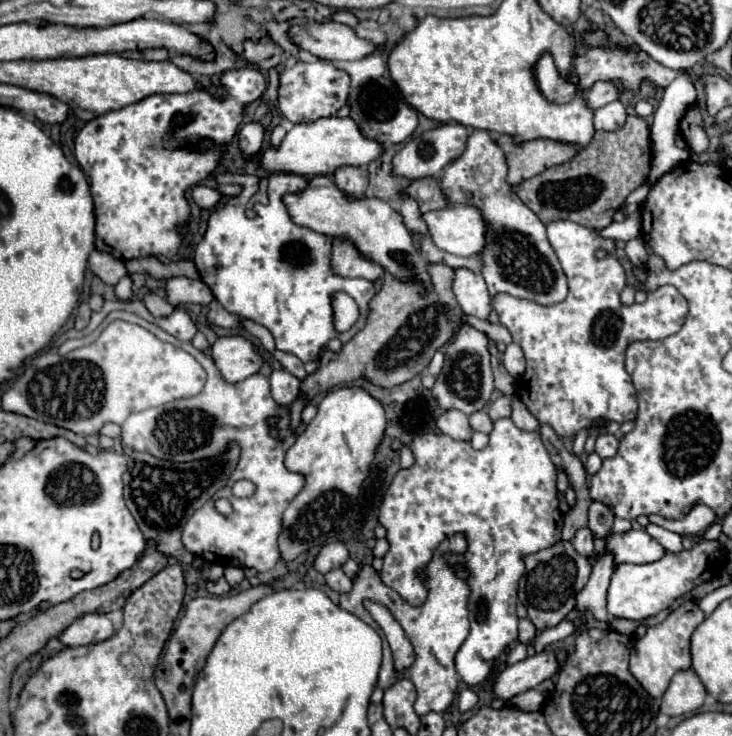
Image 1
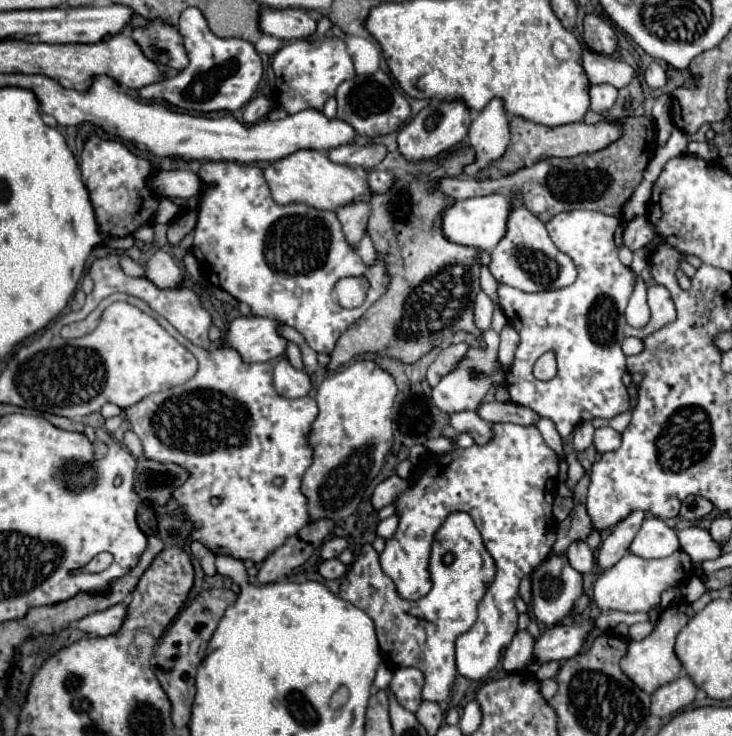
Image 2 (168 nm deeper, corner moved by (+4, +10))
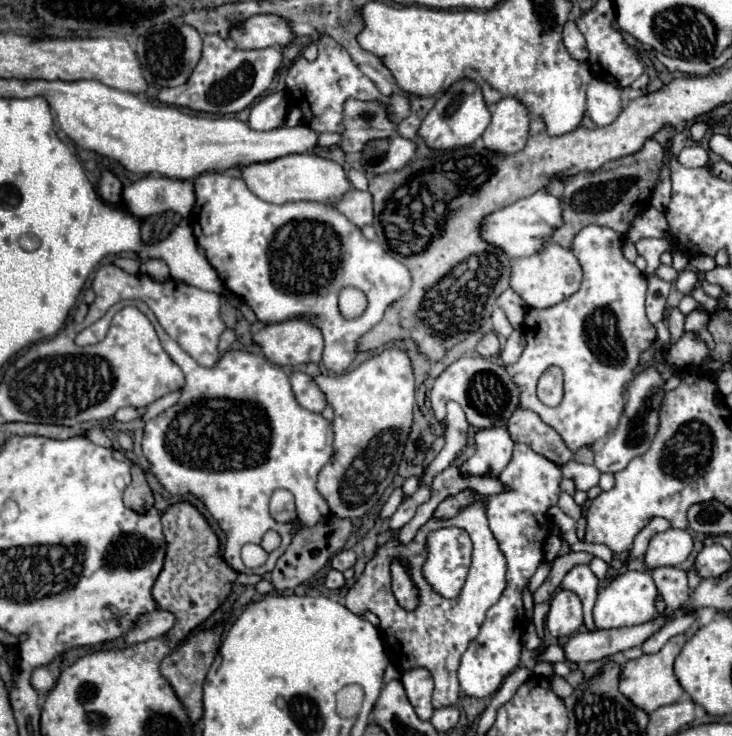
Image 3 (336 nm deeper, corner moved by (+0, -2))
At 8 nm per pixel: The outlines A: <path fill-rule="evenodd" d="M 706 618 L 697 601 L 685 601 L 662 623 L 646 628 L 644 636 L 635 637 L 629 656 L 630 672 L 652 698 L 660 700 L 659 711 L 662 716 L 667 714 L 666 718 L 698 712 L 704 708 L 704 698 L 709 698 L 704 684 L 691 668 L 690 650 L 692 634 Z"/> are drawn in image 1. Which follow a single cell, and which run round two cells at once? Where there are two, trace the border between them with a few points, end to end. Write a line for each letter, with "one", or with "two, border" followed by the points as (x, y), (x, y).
A: two, border (690, 668), (680, 669), (670, 679), (660, 699)

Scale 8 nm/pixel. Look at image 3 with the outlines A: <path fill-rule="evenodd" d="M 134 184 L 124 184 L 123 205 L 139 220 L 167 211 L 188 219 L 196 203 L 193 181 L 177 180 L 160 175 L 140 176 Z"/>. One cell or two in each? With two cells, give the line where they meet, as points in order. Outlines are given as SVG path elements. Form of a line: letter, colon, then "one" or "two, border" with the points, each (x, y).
A: one

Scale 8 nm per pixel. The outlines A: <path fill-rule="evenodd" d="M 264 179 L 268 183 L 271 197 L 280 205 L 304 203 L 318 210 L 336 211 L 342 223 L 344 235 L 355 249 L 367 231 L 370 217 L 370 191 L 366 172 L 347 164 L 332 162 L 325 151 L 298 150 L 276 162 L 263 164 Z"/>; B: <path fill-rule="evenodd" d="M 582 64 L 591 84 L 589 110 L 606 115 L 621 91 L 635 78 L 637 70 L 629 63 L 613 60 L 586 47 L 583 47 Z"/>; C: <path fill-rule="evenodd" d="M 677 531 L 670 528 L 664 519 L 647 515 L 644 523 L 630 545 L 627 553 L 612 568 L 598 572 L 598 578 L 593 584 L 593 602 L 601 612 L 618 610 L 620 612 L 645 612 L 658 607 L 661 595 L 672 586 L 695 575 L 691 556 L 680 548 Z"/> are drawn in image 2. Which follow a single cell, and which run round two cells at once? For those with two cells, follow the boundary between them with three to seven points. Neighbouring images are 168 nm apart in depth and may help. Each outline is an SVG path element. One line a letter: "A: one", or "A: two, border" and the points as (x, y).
A: two, border (368, 201), (365, 199), (354, 200), (340, 205), (336, 210)
B: two, border (591, 85), (606, 82), (621, 90)
C: two, border (680, 550), (677, 549), (670, 555), (658, 558), (641, 557), (635, 553), (629, 553)

